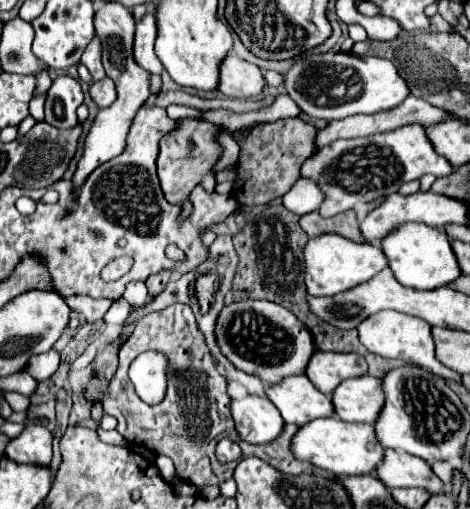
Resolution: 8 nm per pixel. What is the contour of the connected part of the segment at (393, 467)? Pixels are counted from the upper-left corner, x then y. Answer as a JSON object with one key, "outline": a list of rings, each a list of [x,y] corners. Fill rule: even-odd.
{"outline":[[[386,449],[384,461],[376,467],[378,477],[390,489],[396,487],[424,487],[430,493],[442,491],[442,481],[434,475],[430,465],[416,455]]]}

